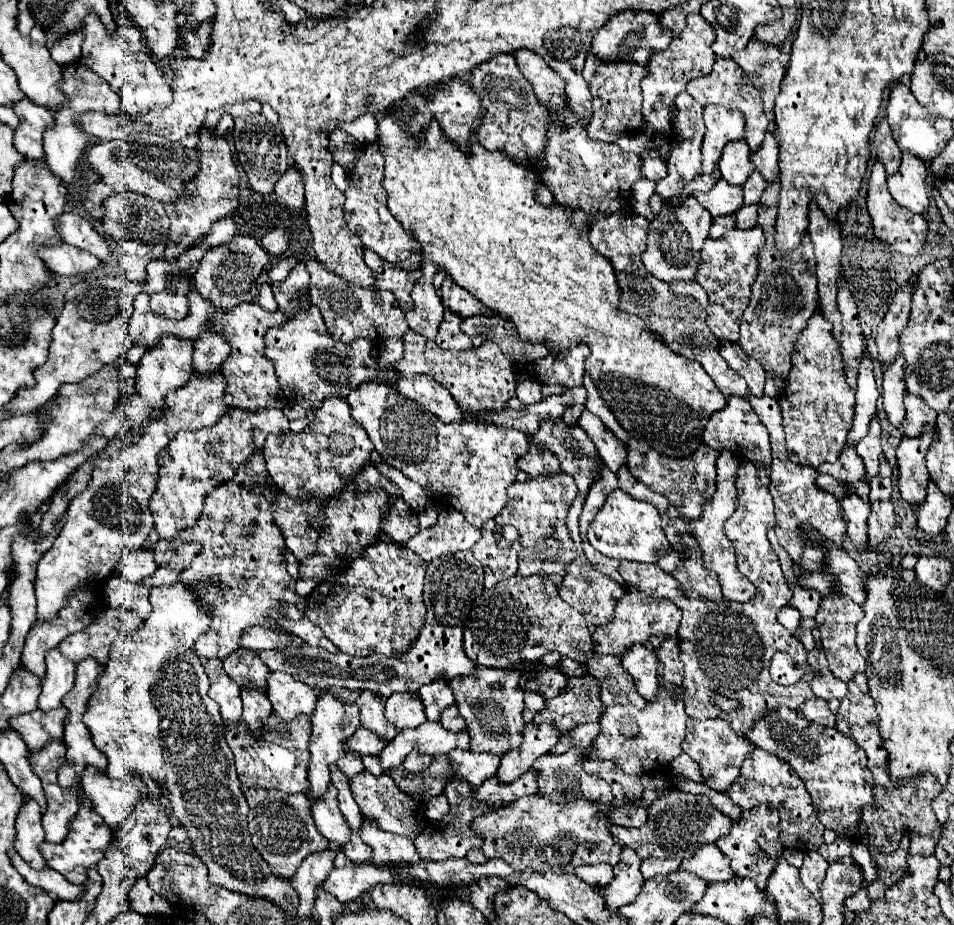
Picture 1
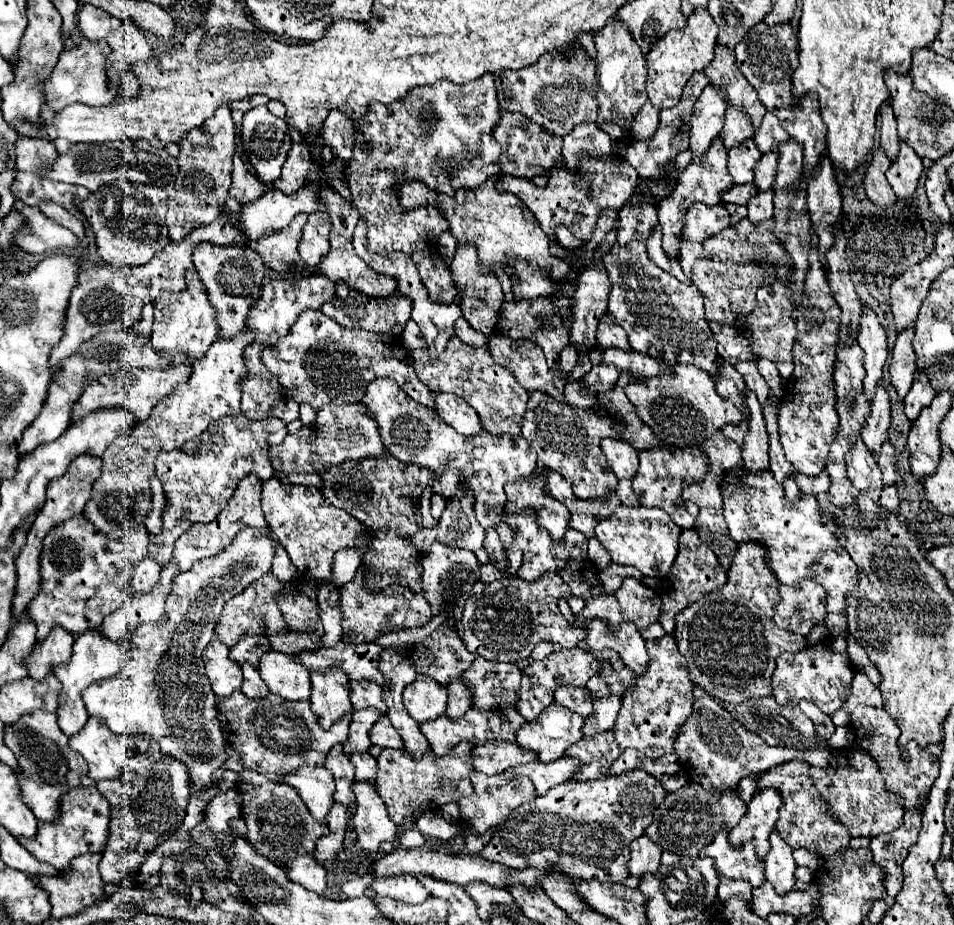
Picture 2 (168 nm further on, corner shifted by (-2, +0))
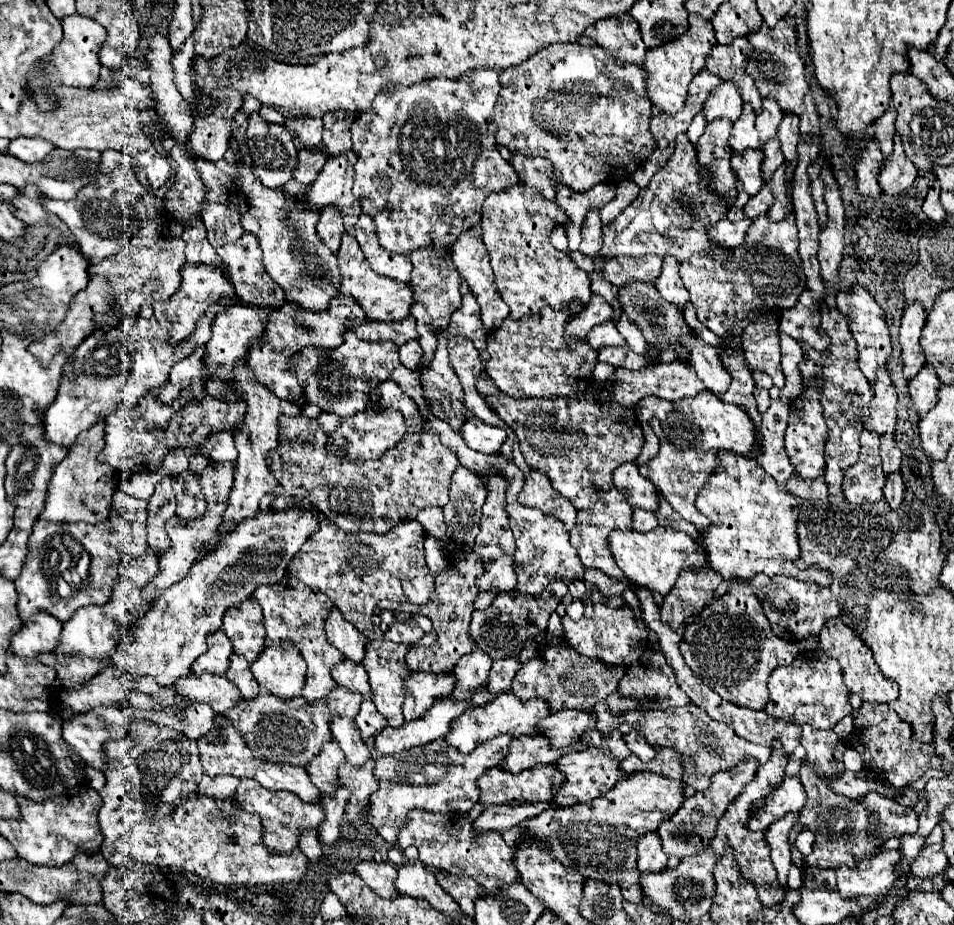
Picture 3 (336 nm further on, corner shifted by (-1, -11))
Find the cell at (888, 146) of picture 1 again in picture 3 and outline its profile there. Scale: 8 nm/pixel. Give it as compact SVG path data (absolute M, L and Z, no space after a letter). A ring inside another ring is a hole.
M888 107L886 113L874 121L874 131L876 131L874 139L878 141L880 151L884 153L884 157L888 157L892 153L892 139L894 139L894 133L896 133L894 121L896 121L894 107Z

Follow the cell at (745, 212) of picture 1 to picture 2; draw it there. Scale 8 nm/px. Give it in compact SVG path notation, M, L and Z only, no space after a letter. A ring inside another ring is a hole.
M771 190L759 192L755 198L749 200L747 208L749 208L749 220L753 224L773 218L773 192Z

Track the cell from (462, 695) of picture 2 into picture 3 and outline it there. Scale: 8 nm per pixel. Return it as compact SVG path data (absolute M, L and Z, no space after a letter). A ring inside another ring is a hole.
M474 649L470 655L464 655L456 665L454 665L454 691L452 699L454 701L470 701L474 691L482 685L486 685L488 671L492 667L492 659Z

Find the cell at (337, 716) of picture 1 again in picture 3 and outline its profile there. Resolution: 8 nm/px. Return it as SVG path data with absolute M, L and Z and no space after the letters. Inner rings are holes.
M286 575L274 587L258 587L254 597L264 611L266 645L272 647L272 645L280 645L282 641L290 641L298 647L300 655L304 657L304 661L308 665L306 685L302 689L302 697L308 703L314 703L314 701L328 697L336 687L336 683L330 675L330 669L334 665L342 663L342 659L346 659L336 647L332 647L328 643L326 633L324 633L324 621L326 621L328 611L332 607L330 599L326 599L326 595L322 595L320 591L306 587L304 583L298 583L298 579L290 579L290 575Z

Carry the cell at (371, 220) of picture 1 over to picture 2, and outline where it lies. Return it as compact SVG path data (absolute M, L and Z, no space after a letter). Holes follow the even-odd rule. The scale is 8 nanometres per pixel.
M481 76L469 84L457 86L439 80L427 88L411 88L403 100L395 104L375 102L367 110L367 116L355 124L355 146L353 158L347 162L345 174L349 180L349 190L353 194L353 206L367 220L367 246L373 252L389 254L393 250L413 254L417 248L433 246L437 236L447 230L439 208L425 204L423 208L413 208L407 212L399 208L399 196L395 196L395 180L403 178L425 178L427 188L433 188L439 194L455 196L459 188L479 188L485 180L501 174L499 156L501 148L493 138L493 128L499 122L499 104L497 104L495 76Z

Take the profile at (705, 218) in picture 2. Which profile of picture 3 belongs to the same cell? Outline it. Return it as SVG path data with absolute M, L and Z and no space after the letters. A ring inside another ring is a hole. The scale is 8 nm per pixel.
M726 217L720 219L716 225L708 229L708 237L722 245L722 247L738 247L744 241L744 235L748 231L750 219L742 219L738 223L730 223Z

